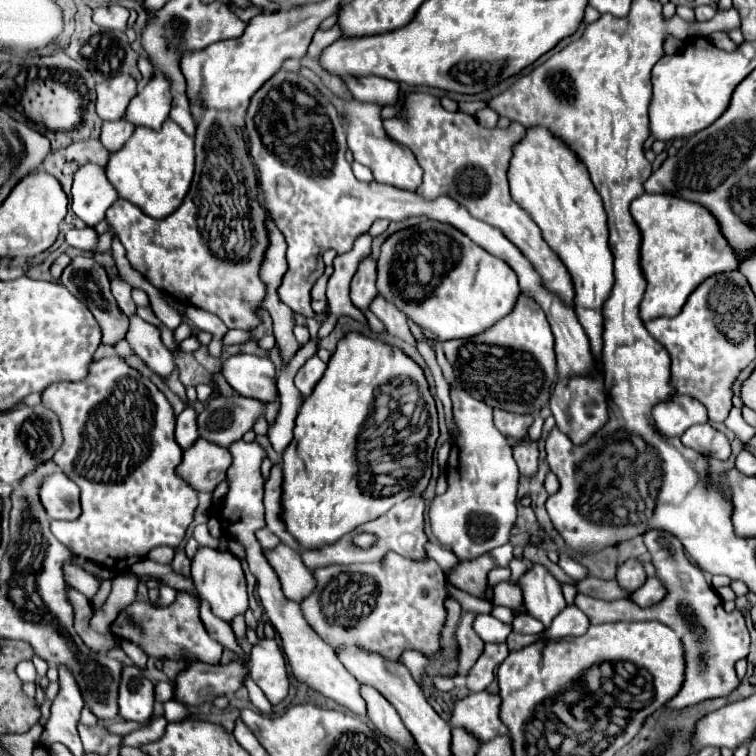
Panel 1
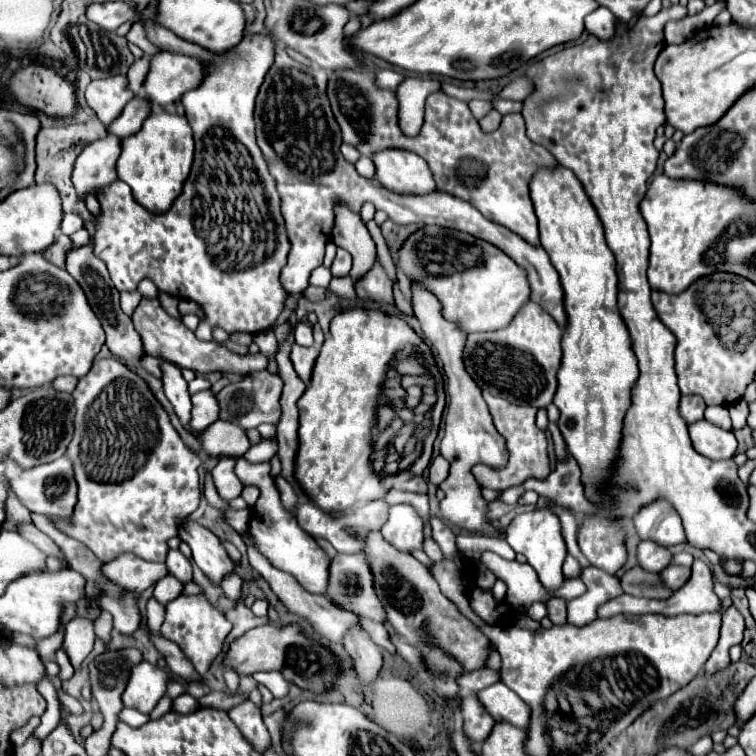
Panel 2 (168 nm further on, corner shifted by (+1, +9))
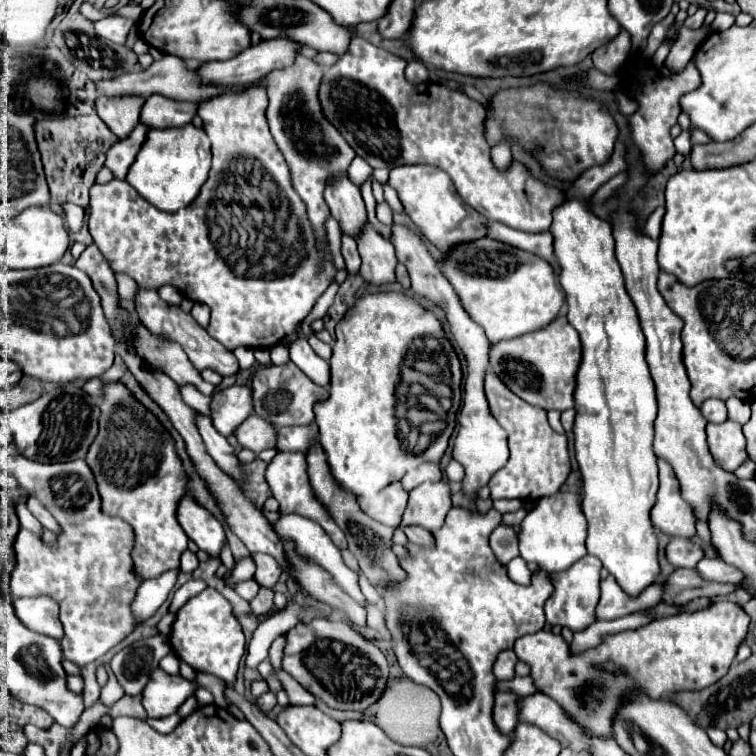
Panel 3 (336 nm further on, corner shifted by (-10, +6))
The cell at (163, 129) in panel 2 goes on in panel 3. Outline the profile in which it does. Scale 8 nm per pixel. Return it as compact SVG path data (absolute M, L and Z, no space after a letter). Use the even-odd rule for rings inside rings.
M193 124L181 128L153 128L147 134L145 144L141 146L135 162L129 168L127 182L155 208L163 212L177 212L187 206L199 194L203 182L207 180L211 168L211 150L209 138L201 128Z

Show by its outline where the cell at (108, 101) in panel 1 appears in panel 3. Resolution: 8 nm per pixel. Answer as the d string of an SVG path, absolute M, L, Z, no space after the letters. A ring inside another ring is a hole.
M135 96L97 98L95 108L99 118L109 126L113 134L117 134L119 138L127 138L127 134L131 134L131 130L139 122L143 102L145 102L143 98L135 98Z

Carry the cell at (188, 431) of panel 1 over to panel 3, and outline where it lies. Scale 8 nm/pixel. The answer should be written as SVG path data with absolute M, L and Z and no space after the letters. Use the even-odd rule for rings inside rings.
M229 386L213 394L211 400L211 420L219 434L231 436L251 414L251 388L249 386Z

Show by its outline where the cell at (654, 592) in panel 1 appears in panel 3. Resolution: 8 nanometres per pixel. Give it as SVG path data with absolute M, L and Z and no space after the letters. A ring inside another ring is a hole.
M703 558L697 564L697 570L713 582L733 582L733 584L741 584L743 582L743 572L735 566L727 566L727 562L723 562L721 558Z

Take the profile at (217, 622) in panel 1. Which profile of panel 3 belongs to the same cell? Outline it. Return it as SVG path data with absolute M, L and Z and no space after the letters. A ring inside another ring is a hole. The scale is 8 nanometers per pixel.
M185 550L181 554L181 572L191 572L197 568L197 564L199 564L199 560L191 550Z

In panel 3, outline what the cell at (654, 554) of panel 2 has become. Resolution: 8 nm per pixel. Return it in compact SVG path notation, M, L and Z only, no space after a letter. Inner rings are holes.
M673 538L667 546L667 558L677 568L695 568L705 556L701 544L687 538Z

